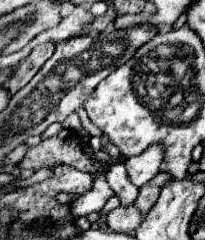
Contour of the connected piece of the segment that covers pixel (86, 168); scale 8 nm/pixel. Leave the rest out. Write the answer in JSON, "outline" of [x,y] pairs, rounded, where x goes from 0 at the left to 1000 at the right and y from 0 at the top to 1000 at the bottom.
{"outline":[[[302,538],[283,567],[205,583],[185,608],[137,617],[117,667],[98,675],[98,700],[156,700],[185,708],[205,692],[283,692],[332,683],[400,717],[459,717],[449,667],[420,658],[390,567],[361,542]]]}

